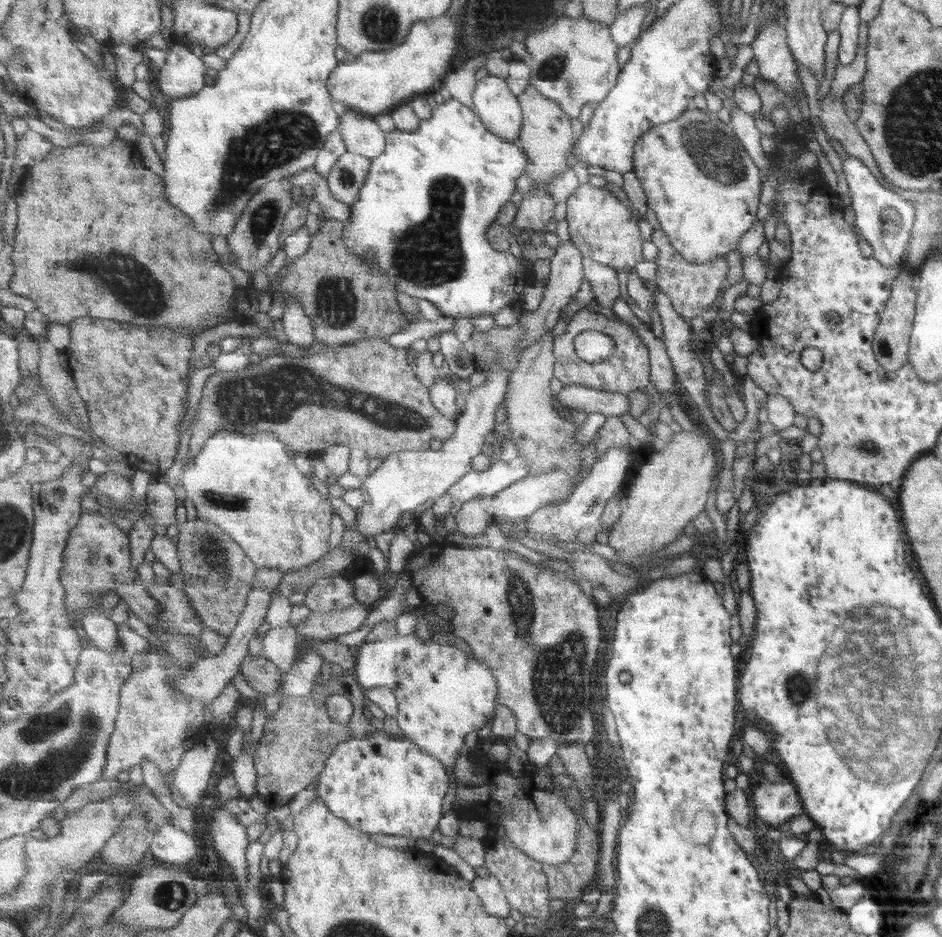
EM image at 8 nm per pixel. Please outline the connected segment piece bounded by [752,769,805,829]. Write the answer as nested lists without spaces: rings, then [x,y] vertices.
[[[784,771],[780,782],[763,782],[753,791],[752,800],[756,814],[772,827],[785,827],[791,818],[805,814],[800,795]]]

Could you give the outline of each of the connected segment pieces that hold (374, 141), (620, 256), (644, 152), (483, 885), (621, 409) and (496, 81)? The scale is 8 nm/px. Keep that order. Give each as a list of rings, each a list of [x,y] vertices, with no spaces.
[[[348,109],[342,116],[339,130],[349,151],[372,160],[386,152],[387,133],[381,124],[370,115]]]
[[[588,183],[569,198],[569,213],[566,220],[572,241],[574,241],[585,258],[593,258],[606,266],[628,273],[636,268],[640,262],[646,260],[640,222],[632,214],[632,208],[622,204],[618,196],[606,187],[596,187]]]
[[[694,106],[678,120],[655,126],[638,142],[635,172],[650,206],[673,245],[690,261],[706,263],[735,250],[741,236],[754,224],[762,190],[759,168],[752,162],[730,124]]]
[[[477,877],[473,882],[475,891],[483,898],[485,909],[492,915],[508,918],[513,906],[508,900],[504,885],[498,877]]]
[[[564,386],[557,399],[563,406],[586,412],[605,412],[608,417],[631,412],[631,398],[622,392],[596,390],[587,386]]]
[[[488,76],[479,82],[476,93],[474,94],[477,114],[483,118],[486,126],[497,135],[509,140],[508,142],[519,143],[523,126],[525,123],[525,114],[520,99],[509,86],[504,78]]]

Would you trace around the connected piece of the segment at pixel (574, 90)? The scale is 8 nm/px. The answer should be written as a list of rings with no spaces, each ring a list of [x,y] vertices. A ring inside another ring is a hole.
[[[563,14],[553,26],[529,35],[525,44],[530,58],[524,62],[532,69],[531,84],[559,102],[572,120],[581,116],[586,104],[606,100],[622,75],[623,67],[618,62],[620,46],[614,41],[612,28],[586,16],[574,21]]]

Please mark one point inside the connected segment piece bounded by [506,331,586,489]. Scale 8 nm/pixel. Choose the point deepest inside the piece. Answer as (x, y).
(549, 441)

